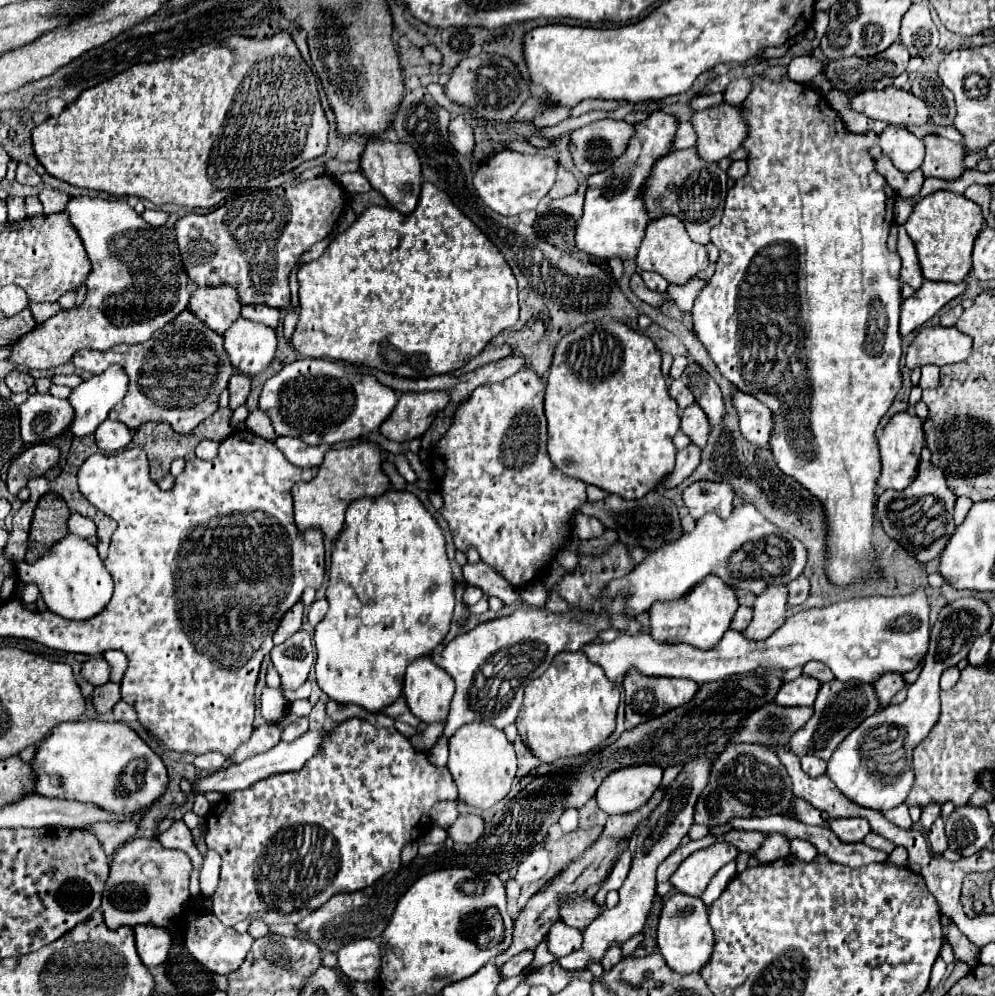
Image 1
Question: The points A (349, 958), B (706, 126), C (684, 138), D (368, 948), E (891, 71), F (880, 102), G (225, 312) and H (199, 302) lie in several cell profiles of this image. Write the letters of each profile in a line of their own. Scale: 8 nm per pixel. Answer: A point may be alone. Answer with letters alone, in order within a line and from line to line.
A D
B
C
E
F
G H

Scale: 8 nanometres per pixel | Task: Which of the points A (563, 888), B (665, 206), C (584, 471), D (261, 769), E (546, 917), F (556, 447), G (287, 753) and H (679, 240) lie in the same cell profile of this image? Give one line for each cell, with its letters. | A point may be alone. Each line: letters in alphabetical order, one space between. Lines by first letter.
A E
B
C F
D G
H

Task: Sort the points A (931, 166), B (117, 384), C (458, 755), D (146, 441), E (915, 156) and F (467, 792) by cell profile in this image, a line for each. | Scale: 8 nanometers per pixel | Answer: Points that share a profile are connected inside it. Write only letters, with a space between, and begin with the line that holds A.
A
B
C F
D
E

